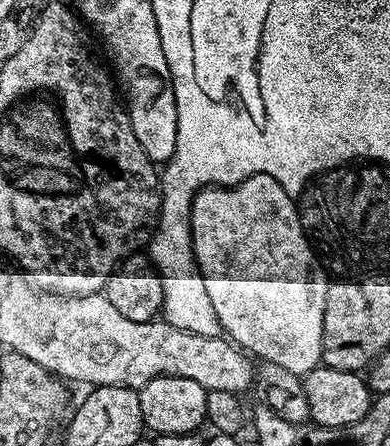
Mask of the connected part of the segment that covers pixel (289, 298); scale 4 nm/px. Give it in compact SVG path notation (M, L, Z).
M263 173L238 185L201 189L190 200L190 238L194 263L204 279L204 291L212 299L212 311L222 324L222 333L239 349L258 356L259 362L276 363L300 378L316 368L322 360L328 277L306 240L295 198L288 196L276 179Z

